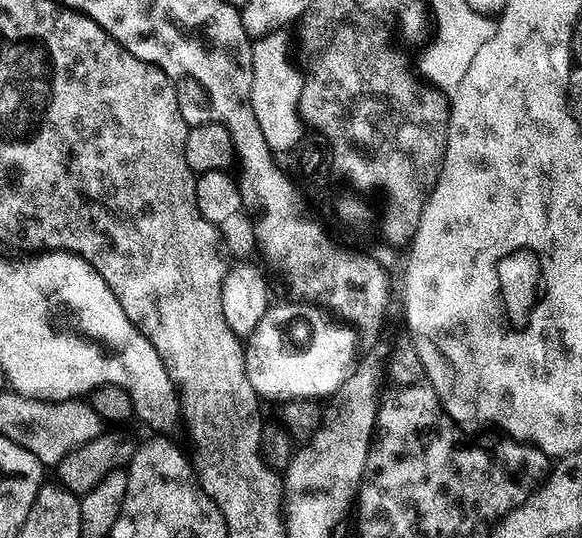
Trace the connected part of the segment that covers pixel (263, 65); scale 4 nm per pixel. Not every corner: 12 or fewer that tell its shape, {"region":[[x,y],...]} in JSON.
{"region":[[278,32],[251,52],[251,108],[274,152],[303,137],[301,71]]}

